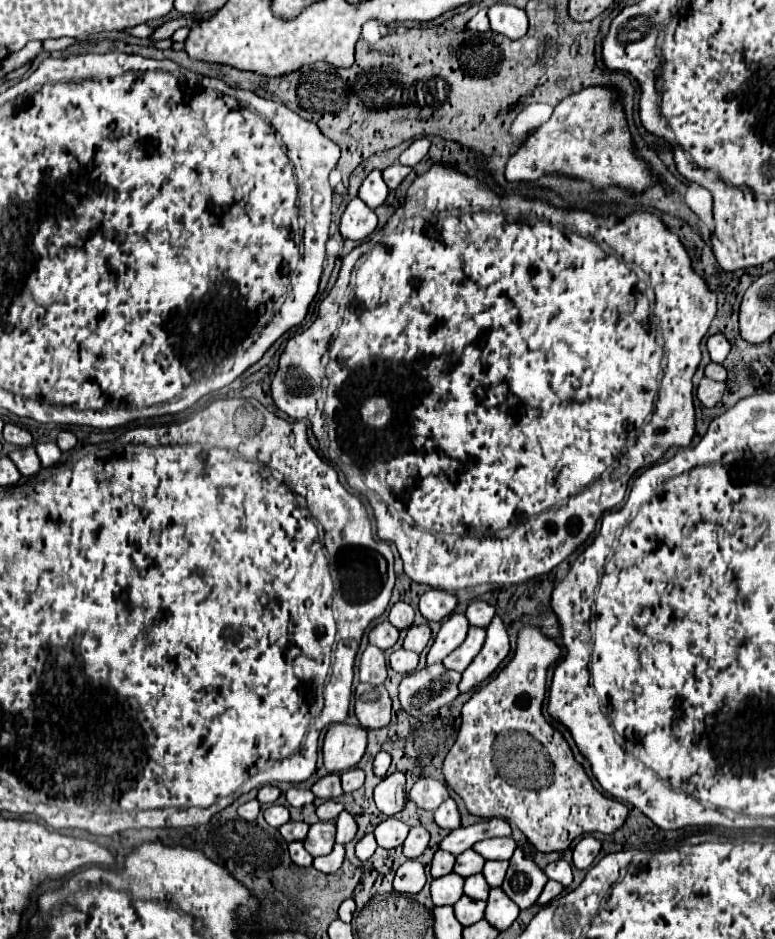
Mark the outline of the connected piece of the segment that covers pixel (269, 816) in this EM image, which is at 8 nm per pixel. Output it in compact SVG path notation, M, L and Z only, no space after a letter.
M271 805L271 807L265 811L265 821L267 821L271 827L281 827L283 823L289 821L289 809L283 807L283 805Z

